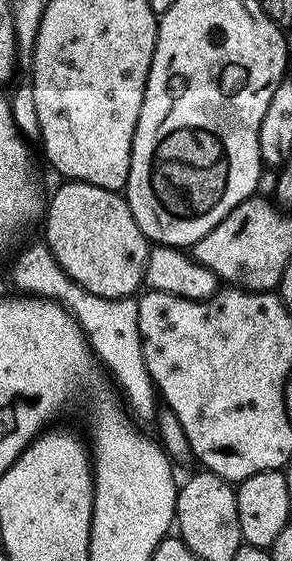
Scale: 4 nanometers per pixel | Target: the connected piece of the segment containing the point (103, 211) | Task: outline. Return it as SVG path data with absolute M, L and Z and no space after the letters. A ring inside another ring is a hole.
M66 179L61 183L63 185L51 195L50 201L48 197L48 204L44 209L44 214L46 213L44 243L49 247L56 263L77 285L92 291L92 295L108 299L134 297L143 288L146 280L146 264L152 245L140 231L125 196L113 189L96 187L83 181Z

